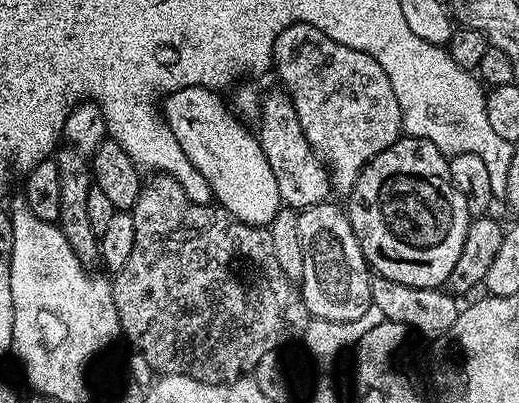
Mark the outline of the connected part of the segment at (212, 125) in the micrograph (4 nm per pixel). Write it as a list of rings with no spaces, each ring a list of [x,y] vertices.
[[[202,85],[186,87],[167,94],[162,101],[162,116],[164,122],[174,131],[182,151],[186,151],[186,159],[202,171],[206,183],[210,183],[215,204],[225,209],[232,217],[237,217],[247,225],[268,227],[282,208],[278,195],[278,182],[274,179],[274,171],[266,159],[260,146],[259,136],[247,129],[245,122],[230,108],[229,102],[220,98],[221,94],[215,89]]]

